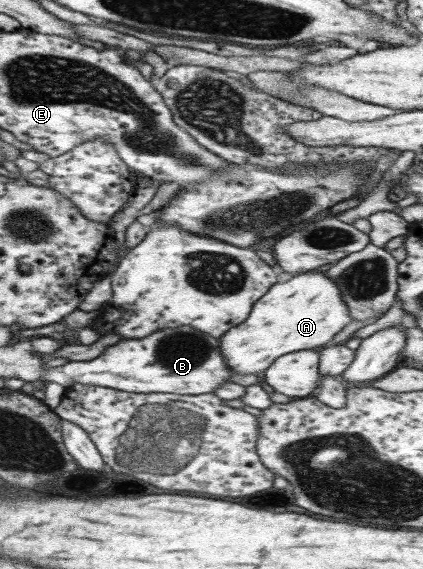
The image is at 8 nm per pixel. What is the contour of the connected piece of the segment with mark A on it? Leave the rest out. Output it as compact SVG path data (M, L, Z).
M324 272L283 277L258 298L249 316L218 337L218 349L233 374L264 372L277 357L298 350L319 350L351 322L340 288Z

